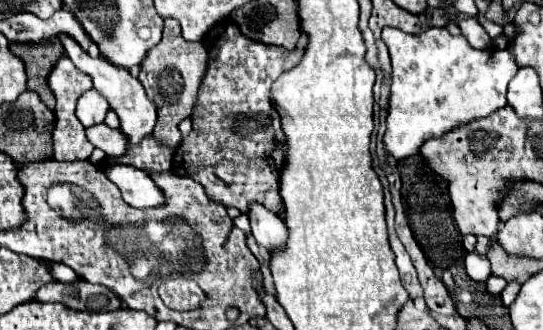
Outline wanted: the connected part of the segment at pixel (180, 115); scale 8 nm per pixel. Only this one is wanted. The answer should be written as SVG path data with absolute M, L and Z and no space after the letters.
M164 18L164 34L160 44L152 48L146 56L146 60L140 66L140 82L148 94L148 98L156 104L158 108L158 122L154 128L154 136L158 140L164 140L172 150L178 148L182 134L178 130L180 120L190 118L196 92L200 88L200 82L204 78L208 66L208 50L200 42L186 42L180 34L180 24L178 20Z

